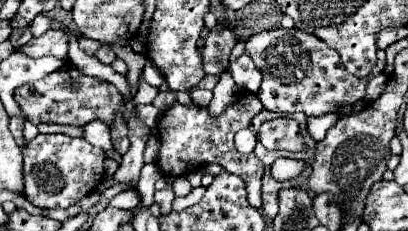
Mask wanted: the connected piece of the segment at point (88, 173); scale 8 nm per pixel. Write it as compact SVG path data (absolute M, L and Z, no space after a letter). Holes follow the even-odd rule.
M37 135L23 147L23 171L25 171L25 197L37 207L65 209L77 203L87 193L95 191L99 177L103 181L105 151L89 145L85 139L69 135ZM55 173L55 175L53 175ZM101 173L101 175L97 175Z

